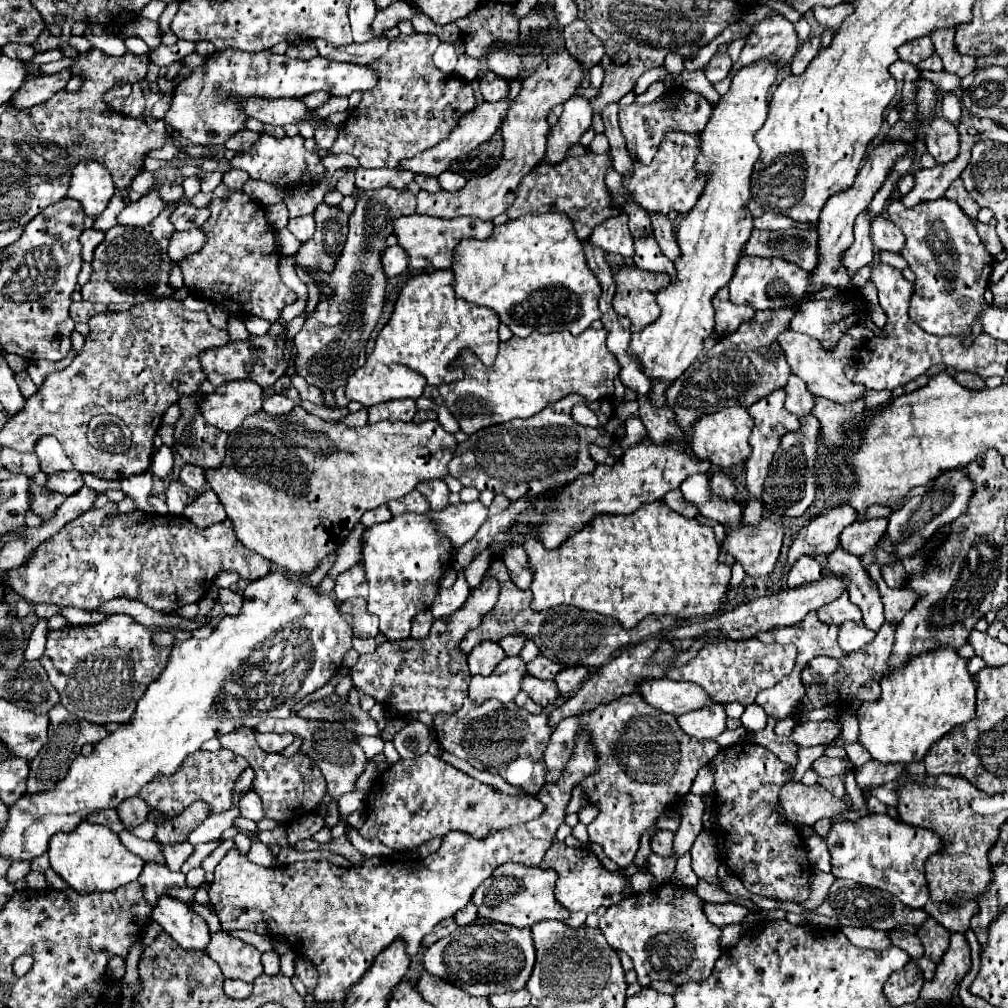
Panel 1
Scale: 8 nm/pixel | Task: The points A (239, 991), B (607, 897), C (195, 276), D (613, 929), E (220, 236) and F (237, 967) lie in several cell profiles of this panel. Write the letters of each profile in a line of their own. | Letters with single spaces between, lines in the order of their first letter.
A
B
C E
D
F

